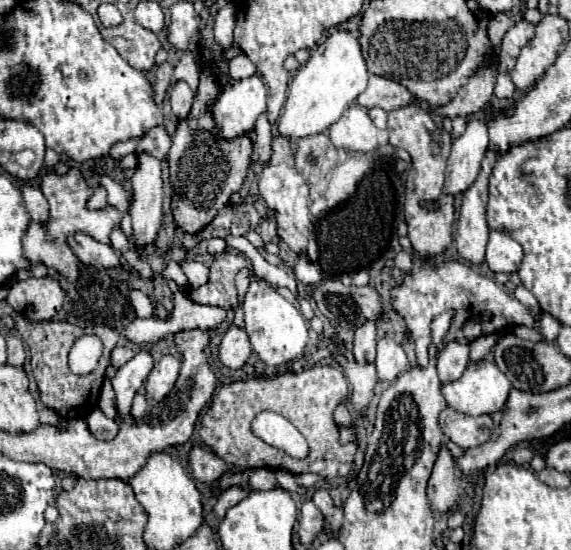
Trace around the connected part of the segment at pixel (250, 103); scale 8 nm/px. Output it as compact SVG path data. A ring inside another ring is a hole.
M258 74L226 86L220 92L220 98L214 102L214 120L224 138L232 140L250 132L258 116L266 112L266 102L268 88Z

